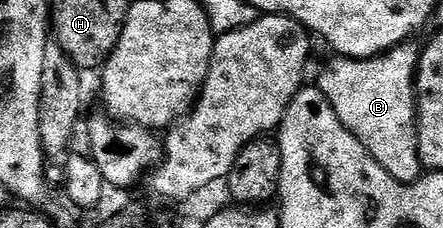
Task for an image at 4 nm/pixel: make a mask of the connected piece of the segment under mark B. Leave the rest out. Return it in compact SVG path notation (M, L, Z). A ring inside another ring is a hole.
M405 42L399 44L397 48L392 48L388 52L382 53L381 56L372 56L369 60L332 58L332 61L328 64L328 69L321 74L320 81L318 81L320 93L327 98L330 106L334 110L334 114L336 114L342 122L342 126L344 126L354 138L358 138L358 142L362 142L362 146L366 146L366 150L378 162L378 166L382 166L394 179L403 184L412 184L422 175L422 165L420 163L420 155L418 154L418 146L416 145L416 66L420 63L421 49L419 47L415 48L414 45L415 43Z

